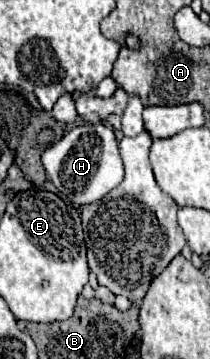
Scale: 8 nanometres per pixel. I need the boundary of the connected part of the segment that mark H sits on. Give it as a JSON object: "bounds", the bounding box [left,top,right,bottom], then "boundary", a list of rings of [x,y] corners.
{"bounds":[42,125,124,209],"boundary":[[[82,125],[68,131],[60,141],[48,147],[42,153],[42,165],[46,169],[48,179],[56,185],[60,199],[82,209],[84,205],[96,203],[114,187],[118,187],[124,179],[122,159],[118,155],[118,143],[112,127],[106,125]]]}

